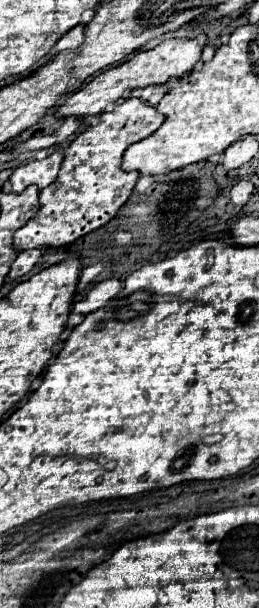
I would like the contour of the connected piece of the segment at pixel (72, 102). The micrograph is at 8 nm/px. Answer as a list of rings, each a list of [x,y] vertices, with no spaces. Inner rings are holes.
[[[201,32],[195,38],[175,38],[175,40],[163,40],[161,44],[157,44],[151,50],[143,50],[143,52],[135,52],[133,58],[129,58],[123,64],[111,66],[107,70],[103,70],[101,74],[97,74],[85,88],[81,88],[79,92],[67,96],[63,100],[63,104],[57,110],[59,118],[67,118],[67,116],[89,116],[89,114],[99,114],[105,110],[105,106],[115,104],[123,92],[127,88],[143,88],[143,86],[151,86],[151,84],[165,84],[171,76],[181,78],[185,72],[191,72],[193,66],[201,60],[201,50],[207,44],[207,36],[205,32]]]

